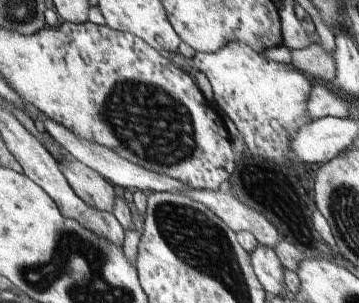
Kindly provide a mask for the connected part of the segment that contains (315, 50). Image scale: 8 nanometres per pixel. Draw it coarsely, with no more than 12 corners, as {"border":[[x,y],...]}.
{"border":[[312,43],[292,51],[292,65],[312,80],[331,82],[333,53]]}

